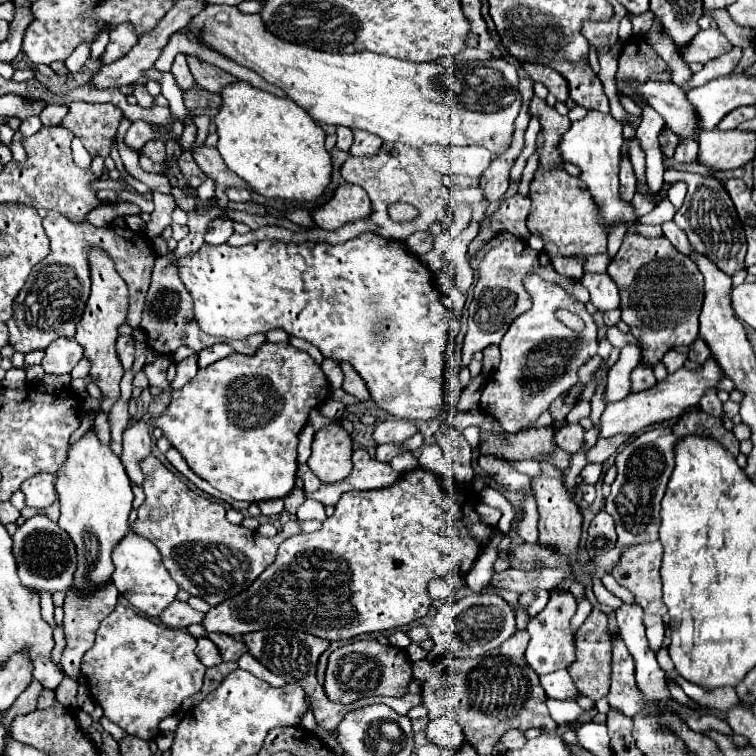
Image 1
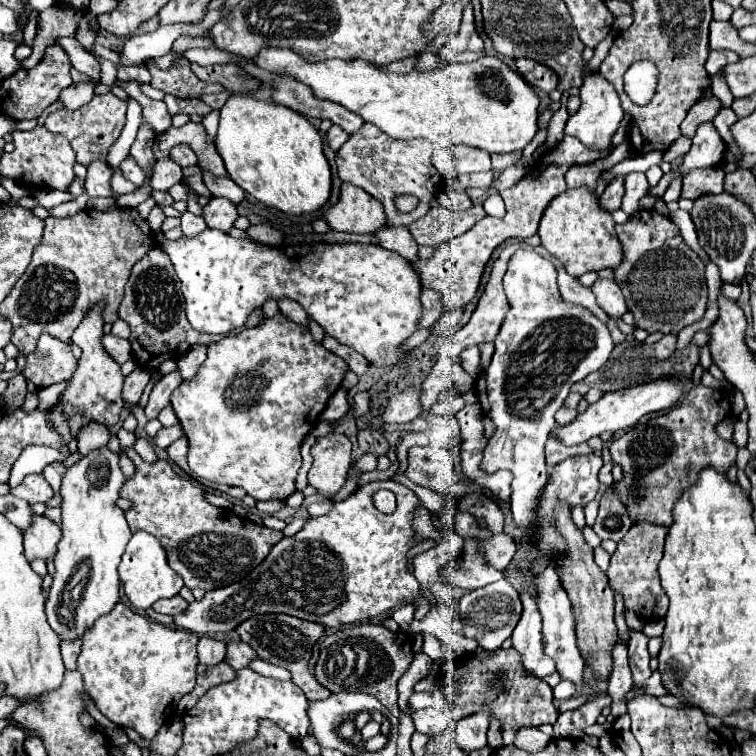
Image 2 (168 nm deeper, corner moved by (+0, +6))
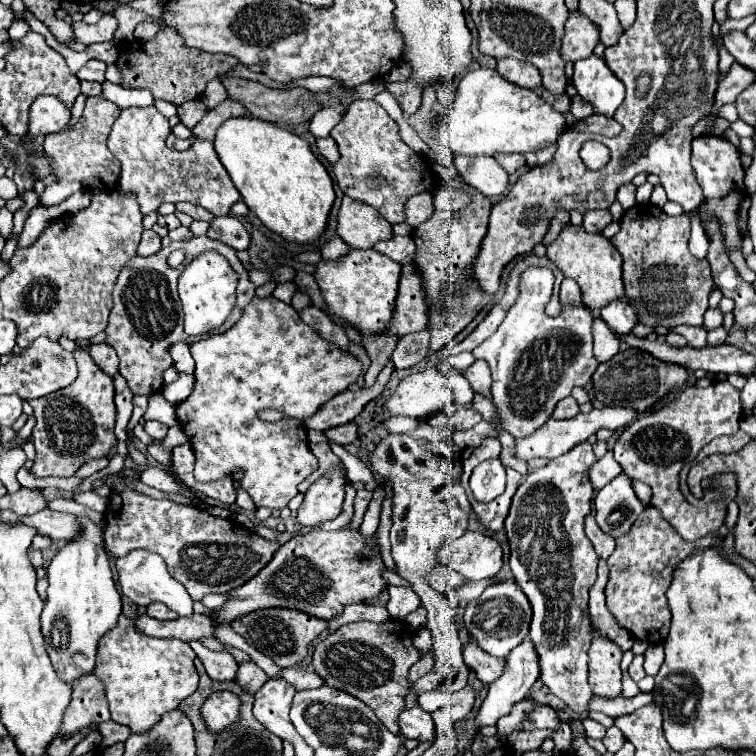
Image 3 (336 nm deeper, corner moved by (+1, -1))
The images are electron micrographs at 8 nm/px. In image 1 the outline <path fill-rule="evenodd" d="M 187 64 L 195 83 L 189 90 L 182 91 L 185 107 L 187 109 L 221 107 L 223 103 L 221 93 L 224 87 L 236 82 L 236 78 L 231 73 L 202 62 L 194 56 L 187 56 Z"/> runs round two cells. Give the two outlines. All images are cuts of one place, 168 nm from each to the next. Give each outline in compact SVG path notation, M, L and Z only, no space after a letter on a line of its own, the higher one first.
M187 56L187 64L194 82L209 93L221 94L224 87L236 82L236 78L231 73L226 73L210 63L202 62L194 56Z
M194 83L189 90L183 90L183 103L187 109L203 107L219 108L222 106L223 99L221 94L209 93Z

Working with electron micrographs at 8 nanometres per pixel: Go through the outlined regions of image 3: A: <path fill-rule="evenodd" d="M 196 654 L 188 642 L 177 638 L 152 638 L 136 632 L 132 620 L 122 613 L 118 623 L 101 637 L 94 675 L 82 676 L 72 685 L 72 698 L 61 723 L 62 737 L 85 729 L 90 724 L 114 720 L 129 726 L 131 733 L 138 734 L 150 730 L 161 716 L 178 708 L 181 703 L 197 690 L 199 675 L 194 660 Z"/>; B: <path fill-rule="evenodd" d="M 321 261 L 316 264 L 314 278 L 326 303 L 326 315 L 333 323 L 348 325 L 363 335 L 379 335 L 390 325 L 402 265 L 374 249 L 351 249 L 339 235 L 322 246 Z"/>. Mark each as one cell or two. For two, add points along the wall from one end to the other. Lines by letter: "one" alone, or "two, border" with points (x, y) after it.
A: two, border (94, 674), (104, 685), (111, 719)
B: two, border (352, 249), (339, 259), (322, 259)

